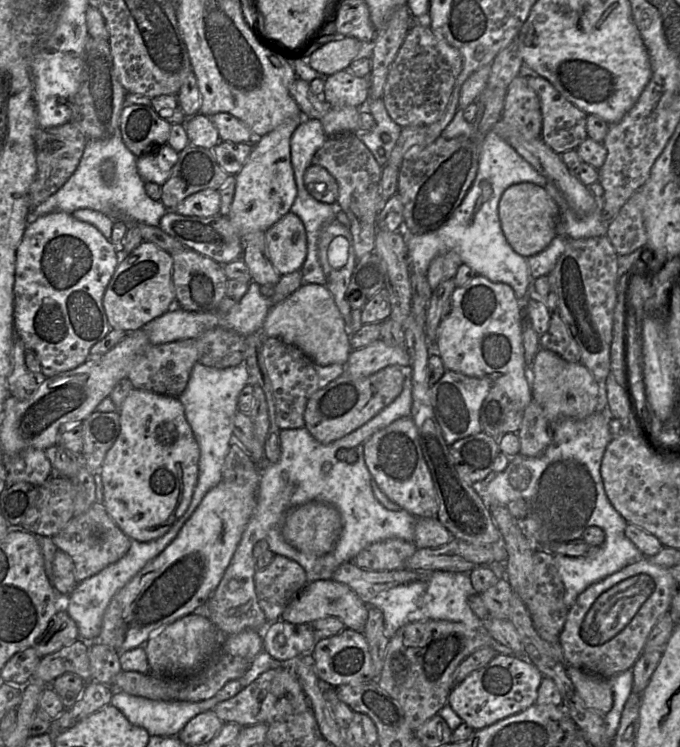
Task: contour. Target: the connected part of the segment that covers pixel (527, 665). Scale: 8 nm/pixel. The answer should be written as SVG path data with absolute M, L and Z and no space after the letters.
M496 653L483 667L452 687L447 704L473 730L479 730L535 704L543 679L539 669L523 656Z

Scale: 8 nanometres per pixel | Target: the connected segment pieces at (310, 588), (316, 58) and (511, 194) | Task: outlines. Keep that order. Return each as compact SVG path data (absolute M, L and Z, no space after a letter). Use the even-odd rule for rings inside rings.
M332 579L317 580L307 583L300 593L289 602L280 619L293 624L305 624L334 616L343 622L345 628L363 632L367 620L367 610L368 604L364 603L349 586Z
M341 36L312 51L304 59L314 70L329 76L349 69L351 63L361 55L369 55L372 59L372 43L364 43L350 36Z
M523 182L509 186L501 195L498 215L507 242L525 258L544 250L558 235L558 205L544 188L536 184Z

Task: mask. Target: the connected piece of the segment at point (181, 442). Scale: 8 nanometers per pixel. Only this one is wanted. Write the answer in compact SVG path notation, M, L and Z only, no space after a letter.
M132 389L118 409L120 432L100 467L103 505L131 540L149 542L163 536L189 507L198 478L199 446L177 397Z

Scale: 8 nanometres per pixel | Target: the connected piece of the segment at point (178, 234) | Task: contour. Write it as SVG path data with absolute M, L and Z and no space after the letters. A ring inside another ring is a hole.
M168 211L161 218L158 227L186 248L207 256L221 265L241 259L243 238L232 225L228 216L222 216L220 213L210 217L184 216L177 212Z

